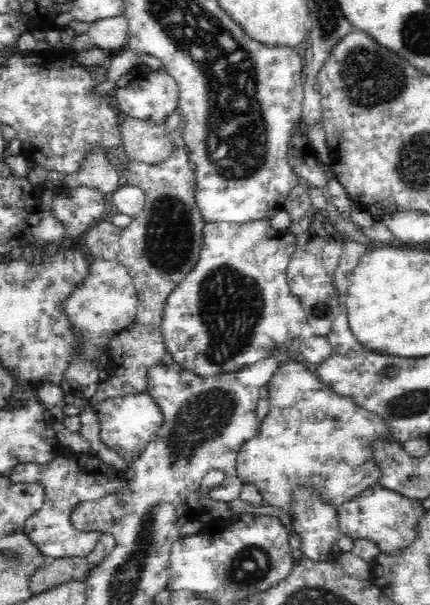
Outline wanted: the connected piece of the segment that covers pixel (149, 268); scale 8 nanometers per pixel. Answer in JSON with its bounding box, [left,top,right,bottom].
[86,118,207,405]

